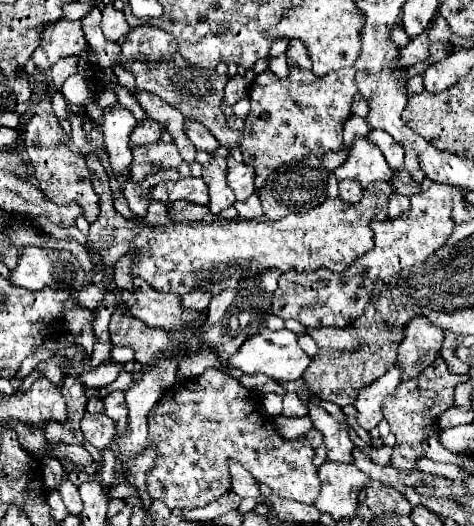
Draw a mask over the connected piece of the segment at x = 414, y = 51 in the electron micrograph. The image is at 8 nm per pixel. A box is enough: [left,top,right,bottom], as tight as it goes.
[399,22,433,66]

